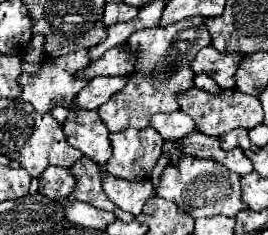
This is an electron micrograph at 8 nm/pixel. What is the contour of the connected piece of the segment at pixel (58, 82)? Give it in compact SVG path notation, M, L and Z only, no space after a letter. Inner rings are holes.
M77 50L77 52L69 52L67 56L59 56L59 60L45 60L41 66L41 74L39 76L31 76L31 74L23 74L19 78L19 84L23 88L21 92L21 100L33 104L33 108L37 112L51 112L55 106L65 106L69 108L73 104L73 98L77 96L77 92L81 92L81 88L85 88L85 80L77 78L75 74L79 70L83 70L85 66L89 66L89 50Z

